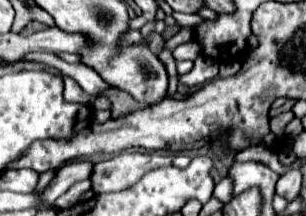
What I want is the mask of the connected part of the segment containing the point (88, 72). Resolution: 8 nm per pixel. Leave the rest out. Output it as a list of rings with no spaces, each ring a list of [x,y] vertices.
[[[34,54],[34,56],[28,56],[28,60],[38,60],[38,62],[44,62],[48,66],[58,68],[64,76],[74,78],[82,86],[82,90],[92,94],[92,96],[98,96],[102,90],[108,88],[108,84],[92,68],[86,68],[82,64],[66,64],[64,60],[60,60],[54,54]]]

